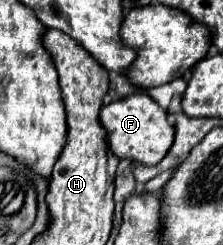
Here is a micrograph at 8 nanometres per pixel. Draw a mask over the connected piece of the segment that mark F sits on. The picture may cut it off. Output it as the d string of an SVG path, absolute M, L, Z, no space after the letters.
M134 92L132 96L106 104L100 110L100 122L108 132L110 150L118 158L126 158L138 164L158 164L174 142L174 128L168 124L166 112L146 92Z

